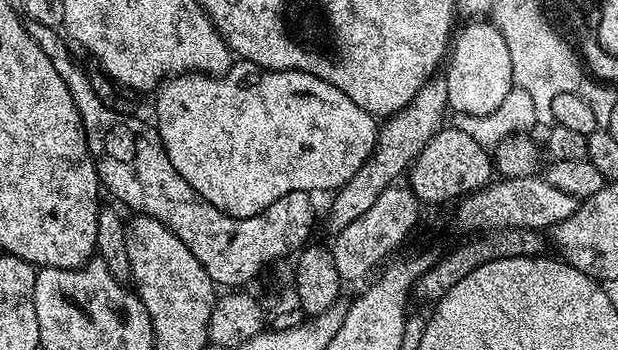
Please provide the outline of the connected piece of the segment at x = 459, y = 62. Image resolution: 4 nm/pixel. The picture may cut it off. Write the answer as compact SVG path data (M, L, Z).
M473 20L470 26L465 26L452 39L451 53L447 58L447 65L443 70L443 81L447 84L447 96L449 97L449 110L454 115L470 114L471 116L487 116L487 112L495 112L499 104L507 97L507 92L515 89L512 78L511 57L507 50L507 41L497 26L489 20Z

